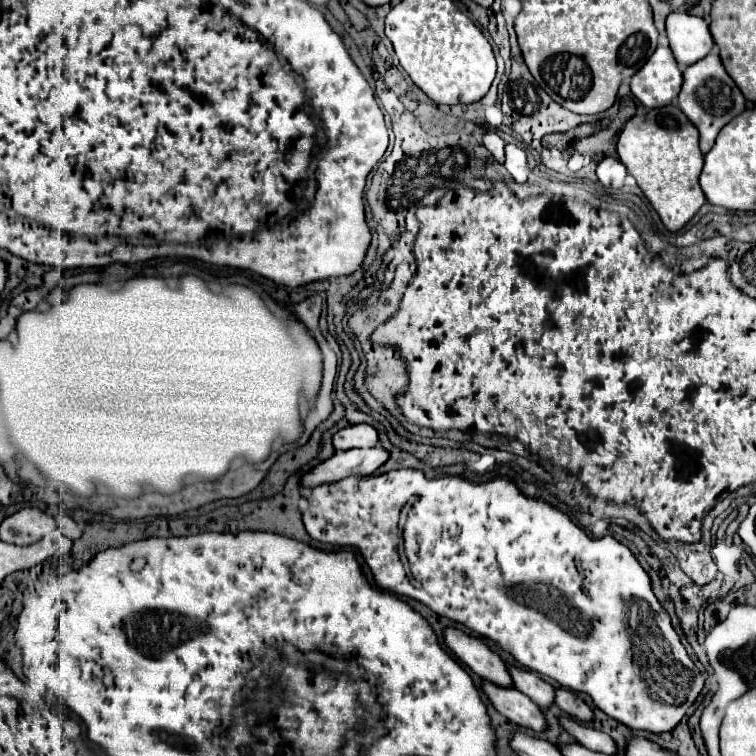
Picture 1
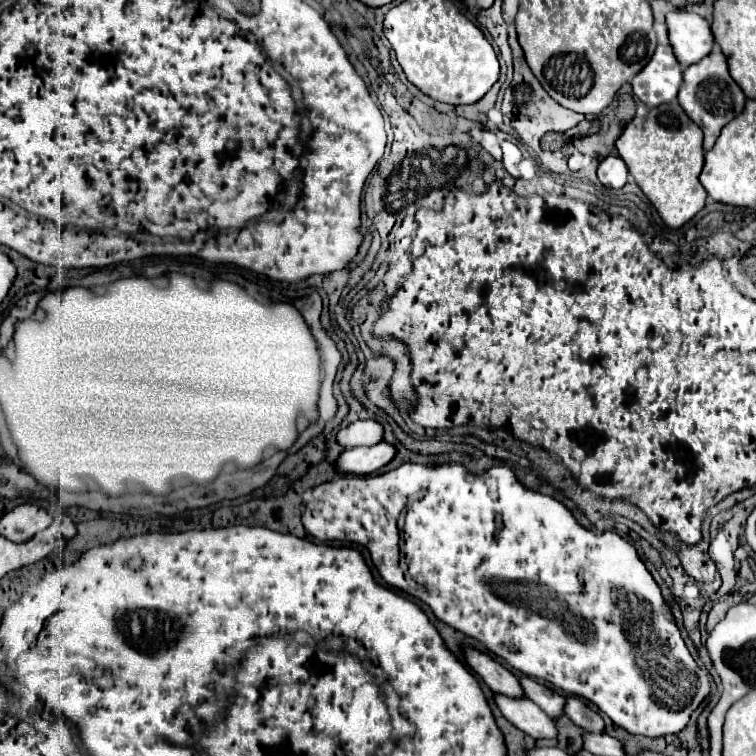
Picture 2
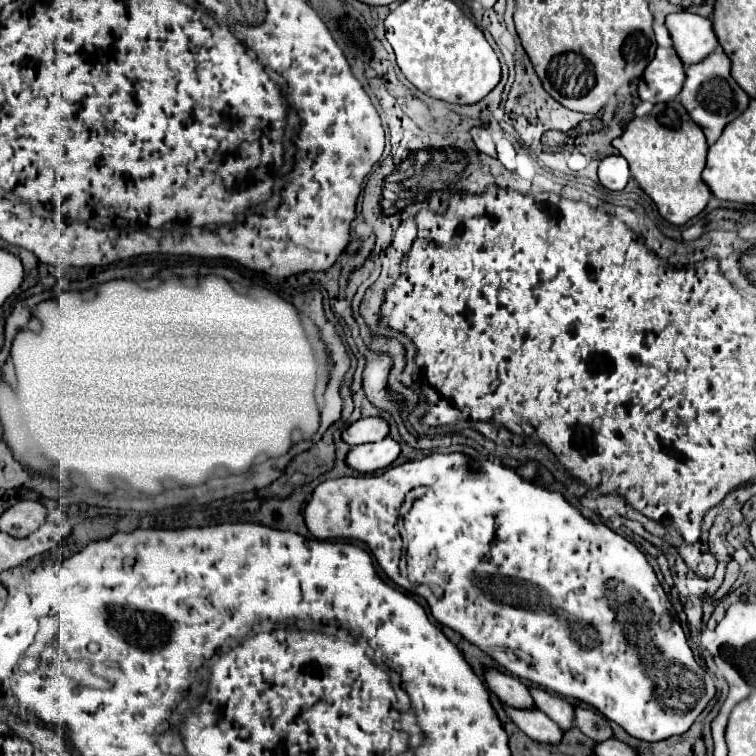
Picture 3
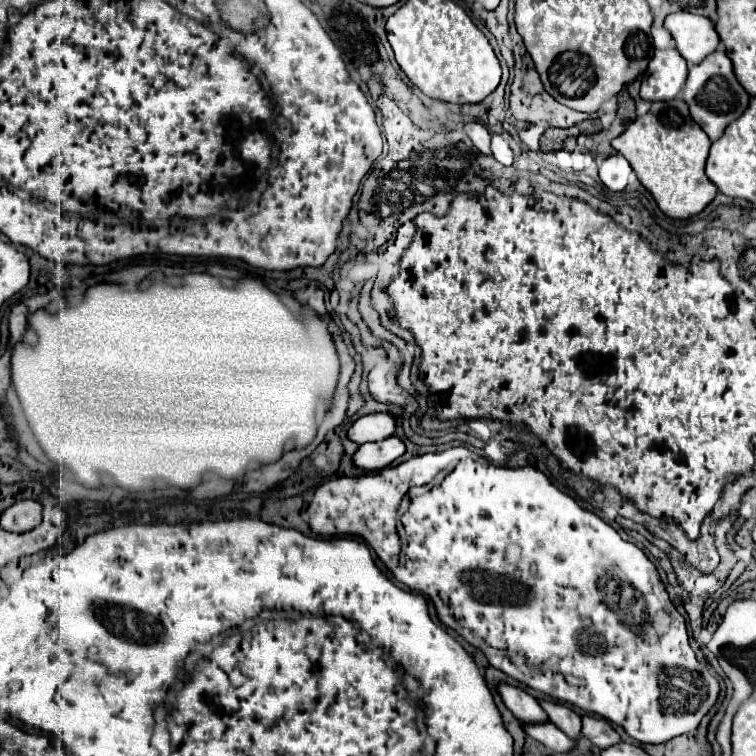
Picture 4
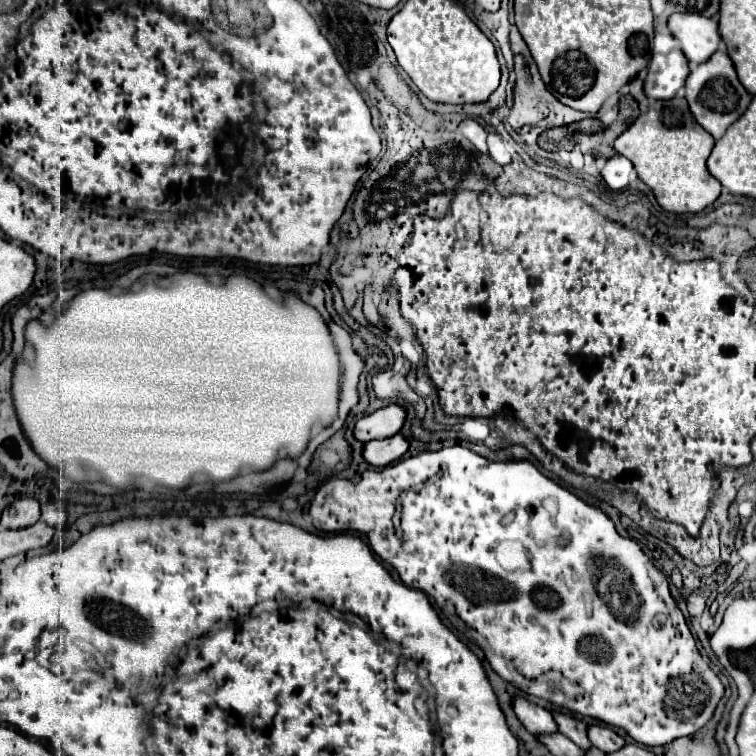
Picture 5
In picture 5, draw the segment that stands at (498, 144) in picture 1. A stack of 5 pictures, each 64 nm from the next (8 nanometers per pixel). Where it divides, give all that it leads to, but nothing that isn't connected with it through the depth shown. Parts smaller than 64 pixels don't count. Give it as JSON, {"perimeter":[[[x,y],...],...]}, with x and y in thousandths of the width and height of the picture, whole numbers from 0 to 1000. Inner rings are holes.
{"perimeter":[[[614,159],[611,164],[608,164],[608,175],[635,198],[635,201],[646,201],[646,196],[643,196],[643,172],[630,161],[630,159]]]}

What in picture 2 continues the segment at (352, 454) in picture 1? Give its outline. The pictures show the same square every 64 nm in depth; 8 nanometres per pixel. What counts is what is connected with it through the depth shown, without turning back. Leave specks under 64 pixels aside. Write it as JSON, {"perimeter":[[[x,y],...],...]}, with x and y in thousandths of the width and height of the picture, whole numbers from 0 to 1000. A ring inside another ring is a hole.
{"perimeter":[[[511,585],[487,590],[487,593],[481,593],[481,590],[460,593],[447,603],[442,619],[447,627],[479,630],[479,627],[492,627],[500,619],[511,616],[521,603],[524,603],[524,593]]]}

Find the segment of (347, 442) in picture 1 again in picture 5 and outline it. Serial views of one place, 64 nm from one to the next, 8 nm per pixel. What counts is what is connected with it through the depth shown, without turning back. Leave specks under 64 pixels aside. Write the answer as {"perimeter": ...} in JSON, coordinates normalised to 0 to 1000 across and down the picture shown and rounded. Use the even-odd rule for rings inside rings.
{"perimeter":[[[511,537],[492,548],[476,553],[468,563],[468,579],[476,585],[489,585],[500,579],[516,579],[529,571],[537,545],[529,537]]]}

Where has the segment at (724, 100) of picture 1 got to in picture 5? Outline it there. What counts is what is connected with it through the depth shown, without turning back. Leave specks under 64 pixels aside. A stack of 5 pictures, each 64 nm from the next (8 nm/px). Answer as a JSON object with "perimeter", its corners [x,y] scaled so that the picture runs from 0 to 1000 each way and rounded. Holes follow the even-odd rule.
{"perimeter":[[[952,63],[934,82],[915,90],[915,95],[907,106],[907,132],[913,138],[913,148],[918,151],[921,161],[950,185],[950,183],[955,183],[960,169],[987,148],[995,127],[979,111],[966,74],[960,71],[958,63]]]}

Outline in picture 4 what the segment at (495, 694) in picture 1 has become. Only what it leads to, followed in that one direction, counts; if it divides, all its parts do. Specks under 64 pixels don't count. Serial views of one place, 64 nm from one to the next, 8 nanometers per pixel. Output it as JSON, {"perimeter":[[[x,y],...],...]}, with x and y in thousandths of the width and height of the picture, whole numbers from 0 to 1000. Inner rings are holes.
{"perimeter":[[[725,955],[725,958],[690,958],[690,960],[698,974],[712,979],[714,984],[720,984],[730,995],[751,995],[759,987],[759,981],[741,963],[735,963],[735,958],[730,958],[730,955]]]}

